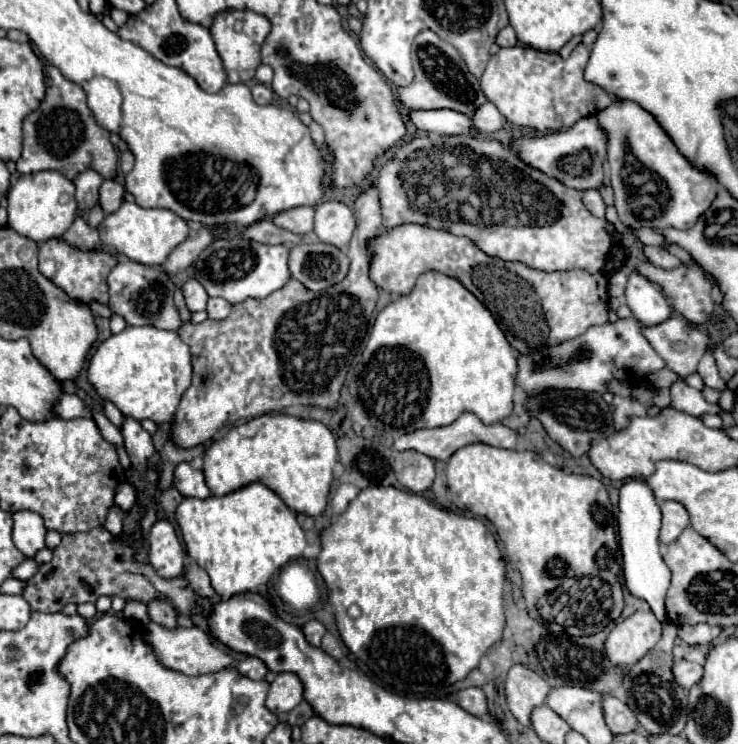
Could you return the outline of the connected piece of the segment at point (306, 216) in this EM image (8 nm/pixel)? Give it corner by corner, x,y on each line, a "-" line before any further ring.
295,207
273,217
273,223
281,229
297,233
301,237
313,233
313,207

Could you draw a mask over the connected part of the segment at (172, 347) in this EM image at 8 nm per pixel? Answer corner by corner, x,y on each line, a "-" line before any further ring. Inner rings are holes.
127,327
117,335
111,335
107,341
103,341
95,355
91,357
91,365
87,371
89,383
97,389
97,393
115,403
123,415
131,415
139,421
151,419
155,423
173,423
177,405
181,401
183,391
191,385
191,351
189,345
181,341
177,331
163,331
157,327

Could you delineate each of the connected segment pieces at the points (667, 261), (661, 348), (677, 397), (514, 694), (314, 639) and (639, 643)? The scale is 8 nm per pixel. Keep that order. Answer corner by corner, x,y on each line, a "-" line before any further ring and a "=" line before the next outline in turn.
643,247
643,251
645,251
647,261
651,261
653,265
657,265
661,269
675,269
681,265
681,261
675,255
671,255
669,251
665,251
661,247
=
671,317
659,327
643,327
643,335
679,377
695,373
699,359
711,345
711,339
683,317
=
677,379
675,383
671,383
669,391
671,391
671,407
683,413
689,413
693,417
701,417
703,413
721,413
719,405
707,403
701,391
689,387
685,379
=
513,665
509,669
505,681
507,705
521,725
525,727
531,725
531,711
537,705
543,705
549,693
551,693
549,683
535,671
523,665
=
313,619
313,621
309,621
309,623
303,627
303,633
305,633
305,639
307,639
311,645
319,647
319,645
321,645
321,639
323,639
323,635
325,635
325,627
323,627
323,623
319,623
317,619
=
637,611
609,633
605,651
615,665
635,665
661,639
661,623
651,611

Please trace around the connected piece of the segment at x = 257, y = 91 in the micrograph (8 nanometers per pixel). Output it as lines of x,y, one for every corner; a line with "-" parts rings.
255,83
251,87
251,93
253,93
255,103
259,103
259,105
267,105
273,99
273,89
267,87
267,85
263,85
263,83

